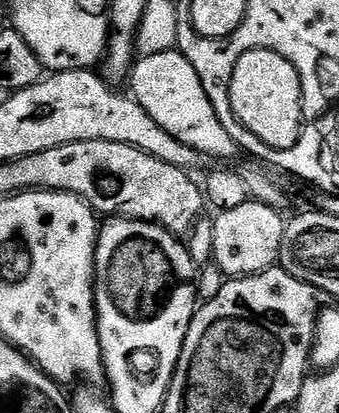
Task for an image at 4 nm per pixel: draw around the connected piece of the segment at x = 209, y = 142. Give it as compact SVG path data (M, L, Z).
M171 51L152 55L151 57L138 57L134 68L128 78L129 92L135 101L172 135L184 147L192 147L203 158L215 157L218 163L230 163L234 156L239 156L238 145L224 131L224 123L214 113L212 99L208 99L208 91L204 91L204 83L200 83L200 75L196 75L196 67L188 63L183 53Z

